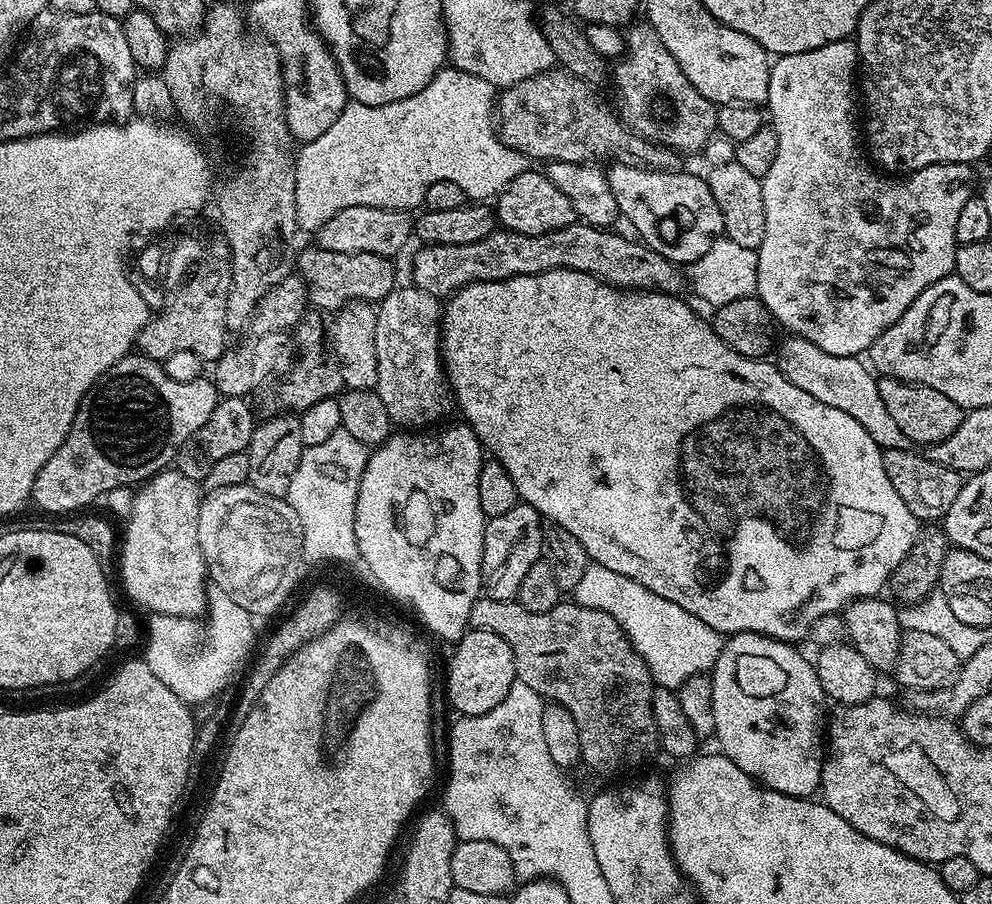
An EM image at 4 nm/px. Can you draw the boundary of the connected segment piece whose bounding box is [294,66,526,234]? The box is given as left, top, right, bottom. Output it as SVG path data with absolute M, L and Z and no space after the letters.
M445 66L426 87L418 90L418 94L410 94L410 98L386 106L348 103L326 134L307 141L301 147L304 149L295 153L297 229L304 231L305 228L308 234L315 234L322 225L330 222L330 218L346 210L346 206L389 208L392 212L419 209L426 190L430 190L434 182L454 182L454 186L462 189L472 202L488 202L499 196L514 177L526 170L526 157L500 141L494 127L497 100L497 89L482 78Z

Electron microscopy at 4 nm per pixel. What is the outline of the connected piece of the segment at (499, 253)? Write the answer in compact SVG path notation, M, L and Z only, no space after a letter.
M577 222L562 230L533 236L497 230L482 238L482 242L470 242L466 246L430 244L421 247L421 252L412 260L411 283L426 290L426 294L448 298L460 288L474 282L505 280L565 268L596 276L613 284L615 288L683 293L686 276L677 265L639 239L632 238L632 241L628 241L626 237L612 231L616 230L605 230L592 224Z

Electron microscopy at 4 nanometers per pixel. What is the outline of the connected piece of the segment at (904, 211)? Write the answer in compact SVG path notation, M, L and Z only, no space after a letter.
M851 39L830 42L826 46L818 46L818 50L806 50L802 54L781 56L772 64L766 112L770 117L770 126L778 134L778 154L774 154L770 170L766 170L760 181L762 206L766 206L766 238L762 238L762 246L756 254L758 258L756 296L767 306L773 321L779 327L781 324L782 327L789 328L788 332L792 336L808 339L828 354L854 357L867 353L875 340L887 328L894 326L894 322L898 322L902 314L906 314L910 302L914 302L914 298L918 298L922 290L955 273L958 245L954 229L958 227L958 213L962 206L966 206L966 202L974 195L972 183L976 180L975 174L972 173L973 165L970 164L935 164L917 172L901 175L899 178L873 167L862 147L862 132L858 127L858 96L857 93L856 96L852 93L852 84L854 88L854 77L857 72L858 57L855 43Z

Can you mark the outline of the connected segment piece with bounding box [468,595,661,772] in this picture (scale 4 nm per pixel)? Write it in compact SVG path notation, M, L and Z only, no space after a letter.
M481 595L470 610L468 622L472 628L490 630L490 634L506 638L510 650L514 650L516 679L526 682L545 701L570 710L578 726L580 758L585 765L588 763L596 772L628 772L642 767L655 752L661 751L652 713L652 672L632 649L627 633L613 616L575 602L561 602L545 612L531 612L515 600L491 600Z

